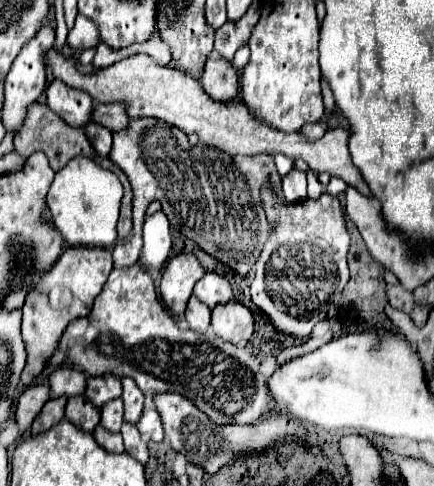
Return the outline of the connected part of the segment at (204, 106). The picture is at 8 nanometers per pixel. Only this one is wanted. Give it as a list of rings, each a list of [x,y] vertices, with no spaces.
[[[57,47],[49,49],[45,53],[45,63],[51,65],[51,71],[57,79],[83,89],[91,95],[95,103],[127,103],[127,115],[129,117],[155,117],[161,119],[183,133],[191,135],[197,133],[199,141],[221,149],[223,153],[235,157],[235,155],[259,155],[259,153],[269,153],[277,155],[283,153],[291,159],[303,159],[309,169],[313,171],[327,171],[329,175],[341,177],[345,183],[361,189],[361,193],[371,195],[367,183],[363,181],[359,169],[353,165],[349,149],[347,149],[347,139],[349,131],[341,127],[327,129],[325,135],[317,141],[305,139],[301,133],[285,133],[281,129],[269,127],[261,121],[257,121],[241,101],[229,101],[221,103],[211,99],[201,83],[193,79],[191,75],[185,75],[181,71],[175,71],[171,65],[159,67],[151,61],[151,57],[145,55],[129,55],[123,61],[117,61],[109,67],[97,69],[93,67],[93,73],[83,75],[73,57],[65,57]]]

